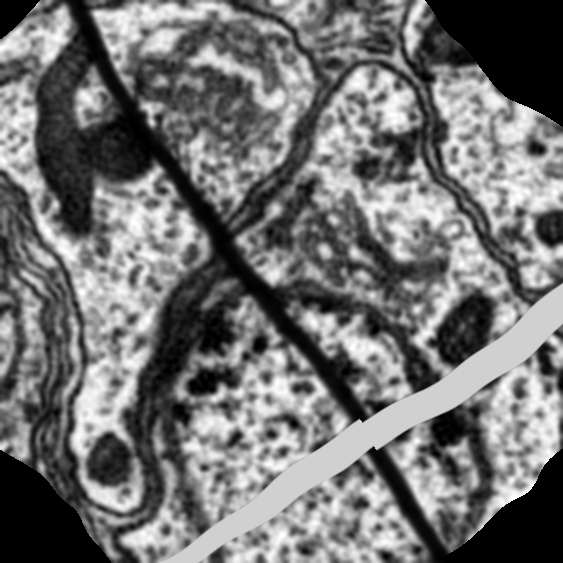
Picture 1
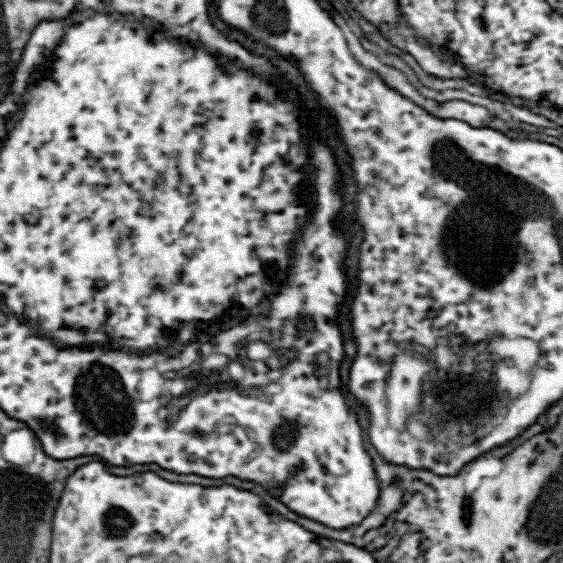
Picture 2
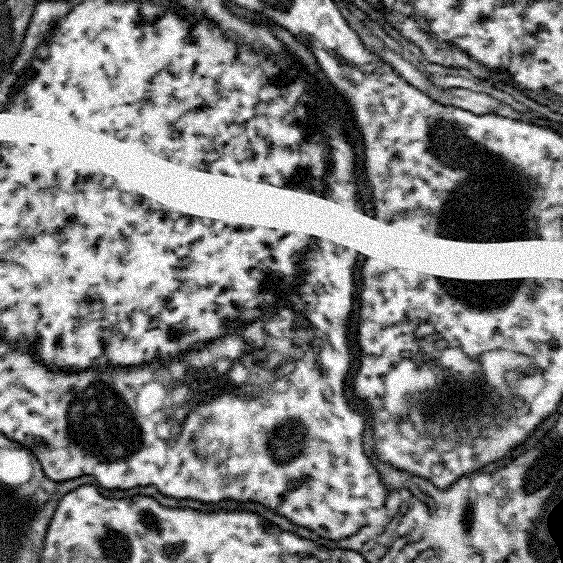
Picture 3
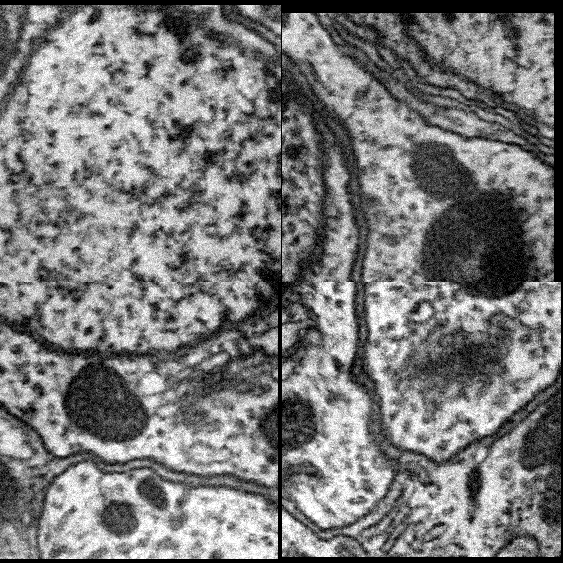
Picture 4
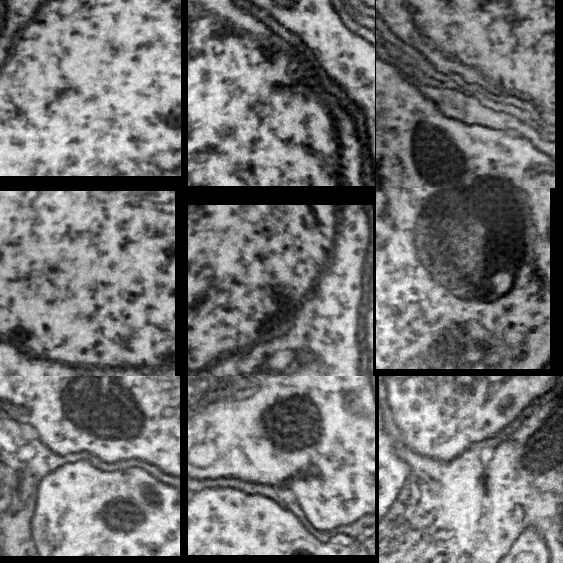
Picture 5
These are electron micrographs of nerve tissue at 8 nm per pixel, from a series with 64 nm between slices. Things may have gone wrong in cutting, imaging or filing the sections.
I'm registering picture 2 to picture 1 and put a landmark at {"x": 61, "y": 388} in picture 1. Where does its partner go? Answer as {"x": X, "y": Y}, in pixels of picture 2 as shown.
{"x": 351, "y": 31}

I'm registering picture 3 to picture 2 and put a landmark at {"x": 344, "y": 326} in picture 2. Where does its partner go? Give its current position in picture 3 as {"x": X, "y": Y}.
{"x": 342, "y": 337}

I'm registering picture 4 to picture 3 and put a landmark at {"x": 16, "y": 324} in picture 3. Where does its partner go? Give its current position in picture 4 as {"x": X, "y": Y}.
{"x": 16, "y": 299}

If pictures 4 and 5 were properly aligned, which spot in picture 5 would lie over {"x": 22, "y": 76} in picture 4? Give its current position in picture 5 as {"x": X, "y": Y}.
{"x": 16, "y": 60}

